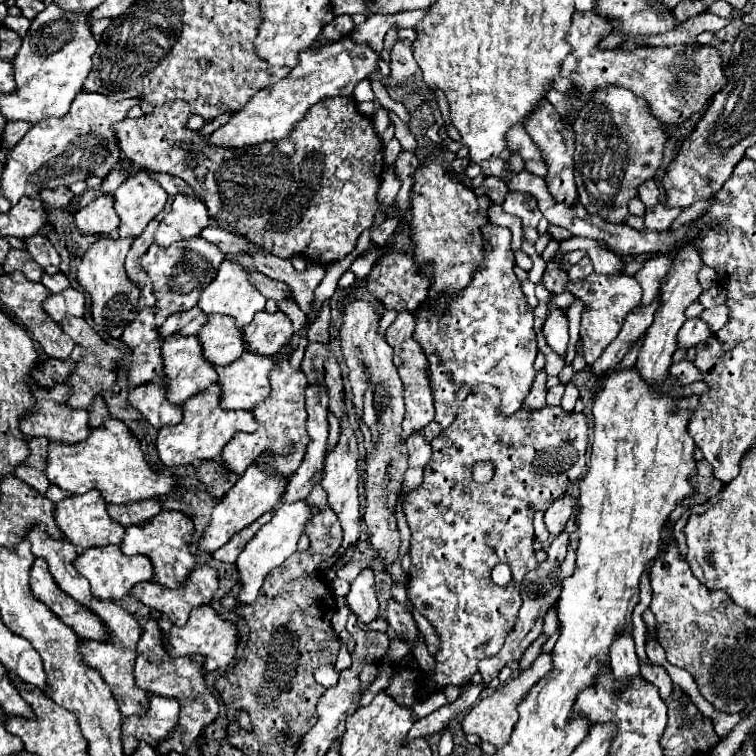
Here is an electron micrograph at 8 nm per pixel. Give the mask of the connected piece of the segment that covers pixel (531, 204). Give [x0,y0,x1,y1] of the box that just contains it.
[503,191,541,243]

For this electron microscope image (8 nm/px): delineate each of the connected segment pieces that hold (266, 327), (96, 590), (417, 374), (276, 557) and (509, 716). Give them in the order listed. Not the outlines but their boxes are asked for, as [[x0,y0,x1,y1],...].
[[243,311,293,355],[73,545,153,601],[385,313,435,439],[235,501,311,605],[461,653,551,747]]

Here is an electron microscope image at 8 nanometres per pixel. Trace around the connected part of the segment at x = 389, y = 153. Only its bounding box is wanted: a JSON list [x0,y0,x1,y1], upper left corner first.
[383,139,402,166]

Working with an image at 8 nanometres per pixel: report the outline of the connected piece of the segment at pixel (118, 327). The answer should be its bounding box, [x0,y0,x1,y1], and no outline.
[77,239,141,339]

